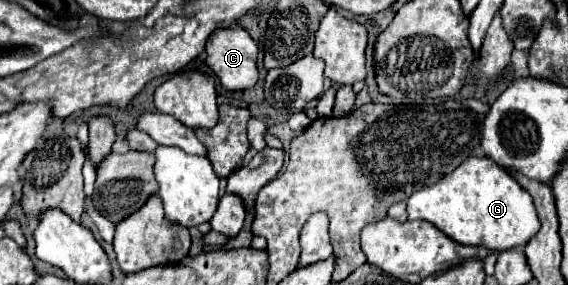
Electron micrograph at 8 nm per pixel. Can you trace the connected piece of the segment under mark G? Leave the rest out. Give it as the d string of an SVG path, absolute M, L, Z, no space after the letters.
M468 157L432 187L424 187L408 197L408 219L424 219L460 245L484 245L496 253L526 245L540 229L540 219L528 191L488 157Z

